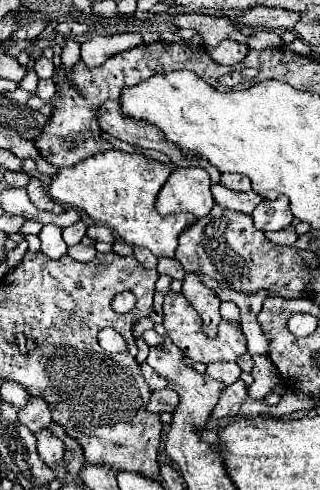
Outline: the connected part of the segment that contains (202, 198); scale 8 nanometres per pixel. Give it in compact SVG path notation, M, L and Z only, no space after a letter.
M173 168L169 180L159 192L157 212L163 216L189 212L203 218L211 212L215 200L211 194L209 174L203 168Z

